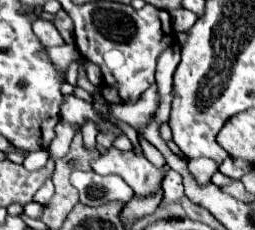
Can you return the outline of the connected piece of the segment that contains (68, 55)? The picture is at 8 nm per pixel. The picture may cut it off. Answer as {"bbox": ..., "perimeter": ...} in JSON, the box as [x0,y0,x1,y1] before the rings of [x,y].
{"bbox":[47,44,80,73],"perimeter":[[[65,44],[59,48],[47,48],[47,54],[55,62],[56,68],[63,73],[66,73],[72,62],[78,61],[80,58],[79,51],[71,44]]]}

